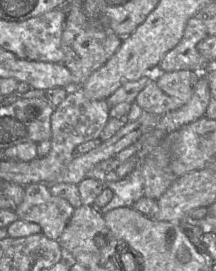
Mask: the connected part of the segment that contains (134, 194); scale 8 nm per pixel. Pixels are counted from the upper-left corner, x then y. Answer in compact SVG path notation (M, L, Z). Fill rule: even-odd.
M138 160L138 166L124 179L116 182L105 183L113 192L111 201L100 209L101 214L120 207L132 207L133 204L144 196L142 161Z

